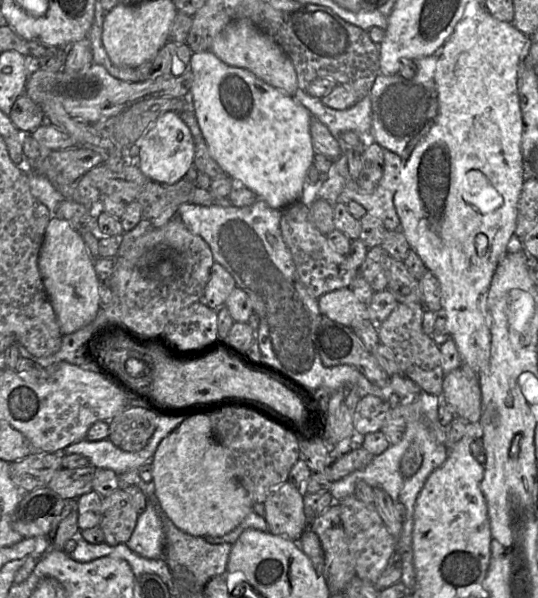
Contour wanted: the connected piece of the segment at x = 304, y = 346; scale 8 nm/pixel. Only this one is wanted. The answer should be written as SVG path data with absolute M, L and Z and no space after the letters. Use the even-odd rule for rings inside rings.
M257 200L254 204L250 206L245 206L245 207L234 207L230 205L228 201L227 201L227 204L214 204L211 206L185 202L177 208L176 217L178 217L193 234L199 235L206 241L206 243L209 245L212 251L214 261L220 264L221 266L223 266L232 275L232 277L234 278L236 282L237 287L241 288L247 293L251 301L253 311L259 317L259 328L256 332L255 340L257 341L259 345L261 355L262 355L261 360L263 360L263 362L267 363L268 365L275 368L276 370L289 376L296 383L298 383L311 397L315 397L314 391L318 388L325 388L331 391L332 393L341 387L348 387L348 388L354 389L361 398L367 395L374 395L385 401L388 401L389 396L391 395L390 384L389 384L388 389L381 389L373 385L371 382L369 382L367 378L364 375L362 375L353 366L339 365L339 366L327 367L327 366L324 366L324 364L322 363L321 357L316 349L316 334L321 322L322 314L319 309L318 300L314 298L308 292L308 290L306 289L304 284L301 282L297 274L292 254L282 237L281 228L280 228L281 213L282 213L282 210L278 210L278 209L274 209L270 207L263 200Z

